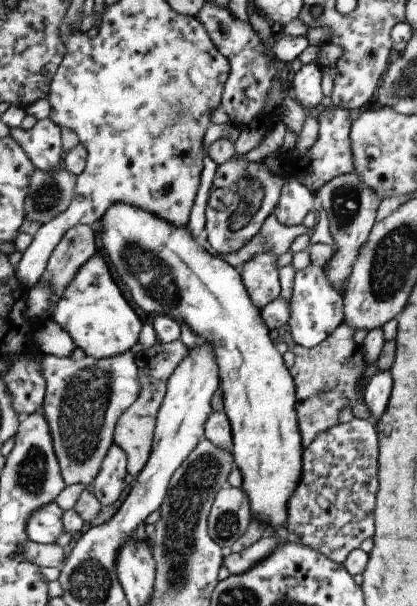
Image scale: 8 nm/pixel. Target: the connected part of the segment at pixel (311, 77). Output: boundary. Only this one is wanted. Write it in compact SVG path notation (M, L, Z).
M316 62L302 65L293 76L291 94L309 111L317 113L321 110L321 100L325 94L325 88L321 88L323 82L323 67Z

